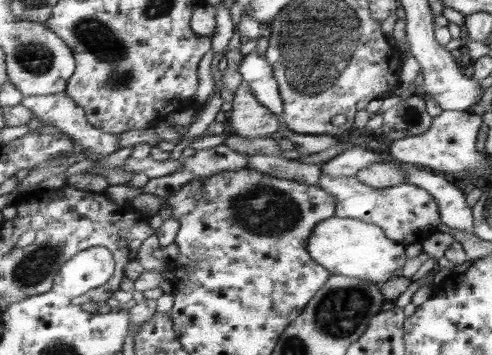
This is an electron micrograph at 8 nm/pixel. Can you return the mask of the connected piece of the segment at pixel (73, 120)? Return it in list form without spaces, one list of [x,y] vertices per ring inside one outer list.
[[[65,91],[53,95],[31,95],[23,98],[23,107],[30,109],[42,124],[51,124],[59,131],[69,136],[82,147],[87,148],[88,158],[94,160],[106,158],[114,151],[119,150],[119,135],[103,132],[89,124],[82,107],[79,107]]]

